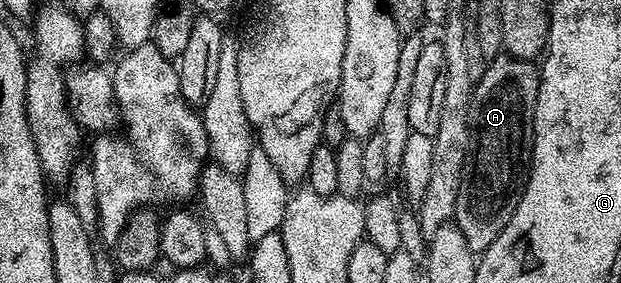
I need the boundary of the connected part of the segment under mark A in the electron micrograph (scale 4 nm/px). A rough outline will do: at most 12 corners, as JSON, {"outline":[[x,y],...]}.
{"outline":[[500,53],[475,81],[453,222],[487,251],[527,188],[540,78]]}

